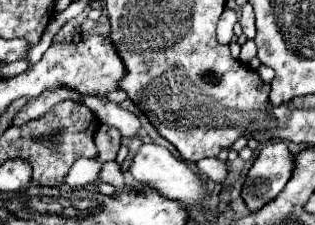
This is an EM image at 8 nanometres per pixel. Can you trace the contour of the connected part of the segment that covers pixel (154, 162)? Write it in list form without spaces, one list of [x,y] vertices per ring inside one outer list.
[[[145,142],[139,148],[139,154],[133,154],[129,158],[129,172],[133,174],[133,178],[137,182],[143,184],[153,184],[163,196],[167,198],[177,198],[187,206],[195,206],[195,204],[203,204],[205,198],[205,186],[201,184],[199,176],[195,170],[191,170],[185,160],[175,158],[167,148],[155,144],[155,142]]]

